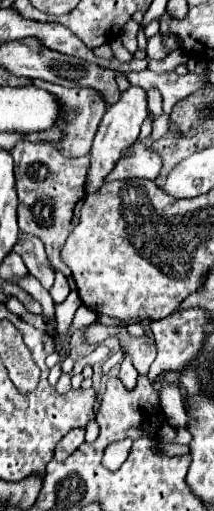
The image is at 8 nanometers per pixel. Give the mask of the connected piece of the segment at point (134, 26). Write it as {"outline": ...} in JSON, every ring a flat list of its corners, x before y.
{"outline":[[128,21,124,27,122,27,122,33,120,33,120,39,122,39,122,45,134,55,138,45,136,45,136,35,138,35,138,29,140,25,136,21]]}

